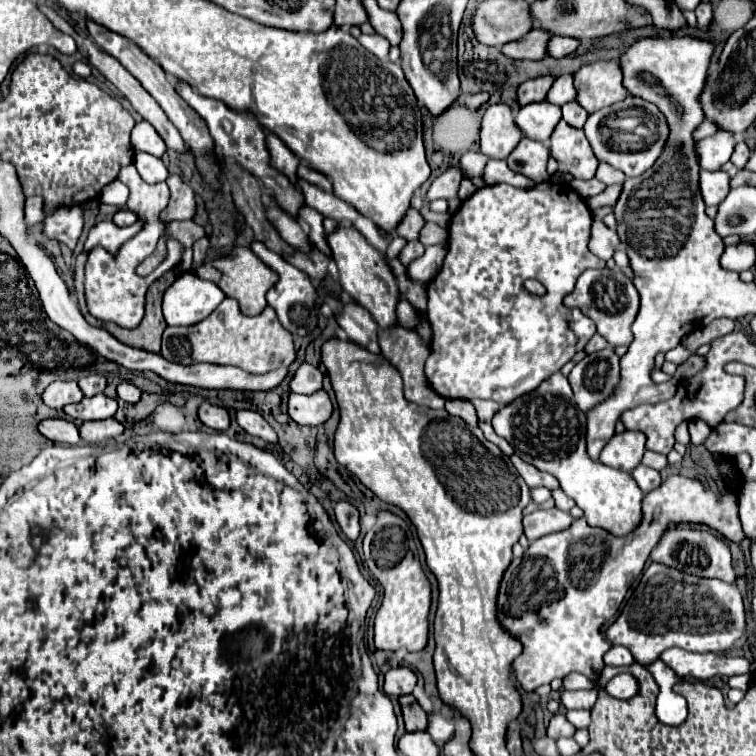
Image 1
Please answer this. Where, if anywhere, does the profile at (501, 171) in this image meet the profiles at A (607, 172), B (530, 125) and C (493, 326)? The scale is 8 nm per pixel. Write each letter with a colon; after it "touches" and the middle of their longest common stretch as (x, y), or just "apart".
A: apart
B: apart
C: touches (510, 185)

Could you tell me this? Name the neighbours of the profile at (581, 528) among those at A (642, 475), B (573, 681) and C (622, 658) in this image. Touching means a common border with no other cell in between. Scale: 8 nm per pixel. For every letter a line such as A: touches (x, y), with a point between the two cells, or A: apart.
A: touches (655, 488)
B: touches (581, 674)
C: touches (604, 654)

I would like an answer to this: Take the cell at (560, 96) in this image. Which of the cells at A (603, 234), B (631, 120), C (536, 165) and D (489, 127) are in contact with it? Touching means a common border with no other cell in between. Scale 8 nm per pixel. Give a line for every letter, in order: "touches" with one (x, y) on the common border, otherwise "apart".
A: apart
B: apart
C: apart
D: apart

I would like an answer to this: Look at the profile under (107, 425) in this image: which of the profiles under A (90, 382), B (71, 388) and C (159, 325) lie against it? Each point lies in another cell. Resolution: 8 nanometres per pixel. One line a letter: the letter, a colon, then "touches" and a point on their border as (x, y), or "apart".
A: apart
B: apart
C: apart

